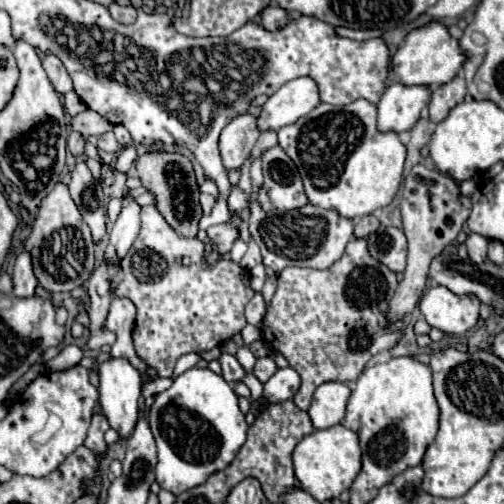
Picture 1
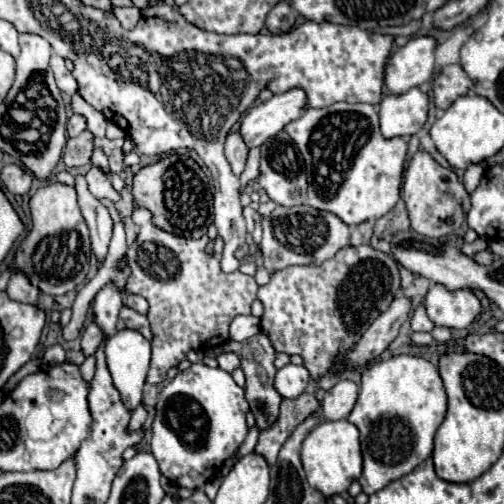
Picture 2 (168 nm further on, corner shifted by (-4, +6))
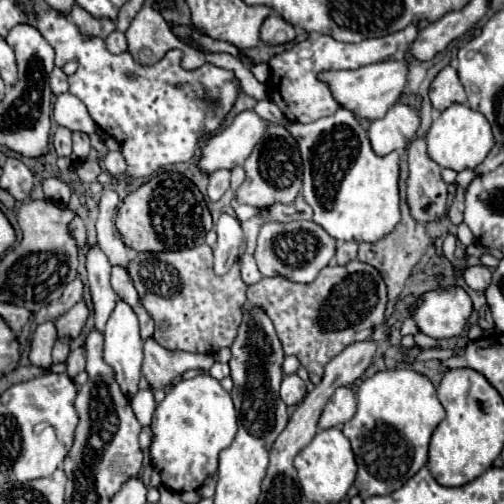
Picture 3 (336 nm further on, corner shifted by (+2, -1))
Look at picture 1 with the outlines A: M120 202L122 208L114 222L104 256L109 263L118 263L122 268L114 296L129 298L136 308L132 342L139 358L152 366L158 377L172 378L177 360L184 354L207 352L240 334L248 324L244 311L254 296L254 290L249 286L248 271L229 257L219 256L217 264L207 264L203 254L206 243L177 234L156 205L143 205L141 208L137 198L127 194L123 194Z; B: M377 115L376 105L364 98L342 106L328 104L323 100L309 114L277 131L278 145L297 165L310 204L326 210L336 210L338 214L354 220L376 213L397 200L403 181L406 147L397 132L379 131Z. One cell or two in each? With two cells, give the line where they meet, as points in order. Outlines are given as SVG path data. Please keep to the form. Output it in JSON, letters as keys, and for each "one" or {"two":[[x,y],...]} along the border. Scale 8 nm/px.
{"A":{"two":[[141,208],[138,234],[132,246],[119,263]]},"B":"one"}

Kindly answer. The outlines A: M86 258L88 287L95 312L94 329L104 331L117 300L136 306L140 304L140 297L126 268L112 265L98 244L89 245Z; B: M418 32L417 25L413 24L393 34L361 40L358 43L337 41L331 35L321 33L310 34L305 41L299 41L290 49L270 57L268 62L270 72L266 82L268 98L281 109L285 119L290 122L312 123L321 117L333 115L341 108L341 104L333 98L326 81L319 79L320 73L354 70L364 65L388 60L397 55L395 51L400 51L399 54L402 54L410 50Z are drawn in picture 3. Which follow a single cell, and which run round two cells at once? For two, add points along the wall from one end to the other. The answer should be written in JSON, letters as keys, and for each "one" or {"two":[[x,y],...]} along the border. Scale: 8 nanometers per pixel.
{"A":{"two":[[112,265],[109,271],[109,281],[118,299]]},"B":"one"}

